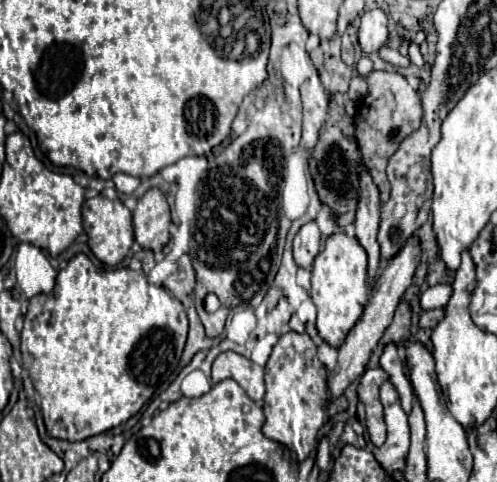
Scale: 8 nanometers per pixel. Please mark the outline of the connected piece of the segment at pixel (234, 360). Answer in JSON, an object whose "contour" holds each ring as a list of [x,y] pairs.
{"contour":[[[222,352],[222,354],[214,360],[214,364],[212,364],[212,382],[214,382],[214,384],[218,384],[218,382],[222,382],[222,380],[228,380],[228,378],[236,380],[236,382],[246,390],[246,394],[248,394],[254,402],[258,402],[258,400],[264,398],[264,370],[262,370],[260,366],[256,366],[254,362],[250,362],[248,358],[236,354],[236,352]]]}

